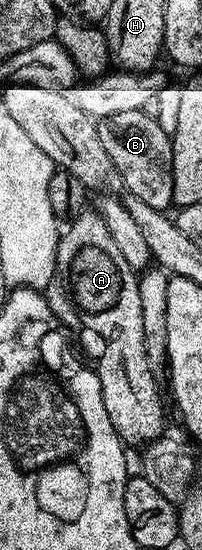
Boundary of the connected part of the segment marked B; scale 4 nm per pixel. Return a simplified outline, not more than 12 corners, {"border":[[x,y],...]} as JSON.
{"border":[[138,108],[96,122],[129,195],[173,205],[172,140]]}

